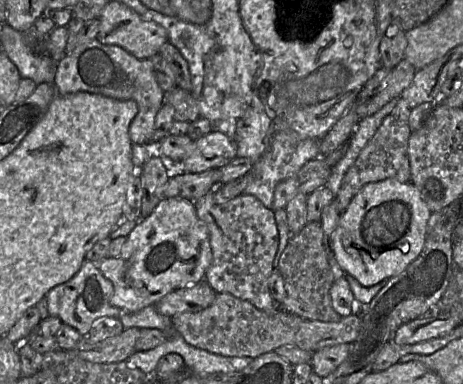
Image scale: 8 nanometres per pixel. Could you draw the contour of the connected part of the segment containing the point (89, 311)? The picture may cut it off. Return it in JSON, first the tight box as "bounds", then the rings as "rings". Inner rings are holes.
{"bounds":[47,261,122,338],"rings":[[[85,261],[69,281],[55,286],[47,293],[49,315],[58,317],[62,323],[76,329],[84,338],[95,321],[105,317],[119,318],[122,314],[119,308],[110,303],[113,285],[103,276],[98,264]]]}

